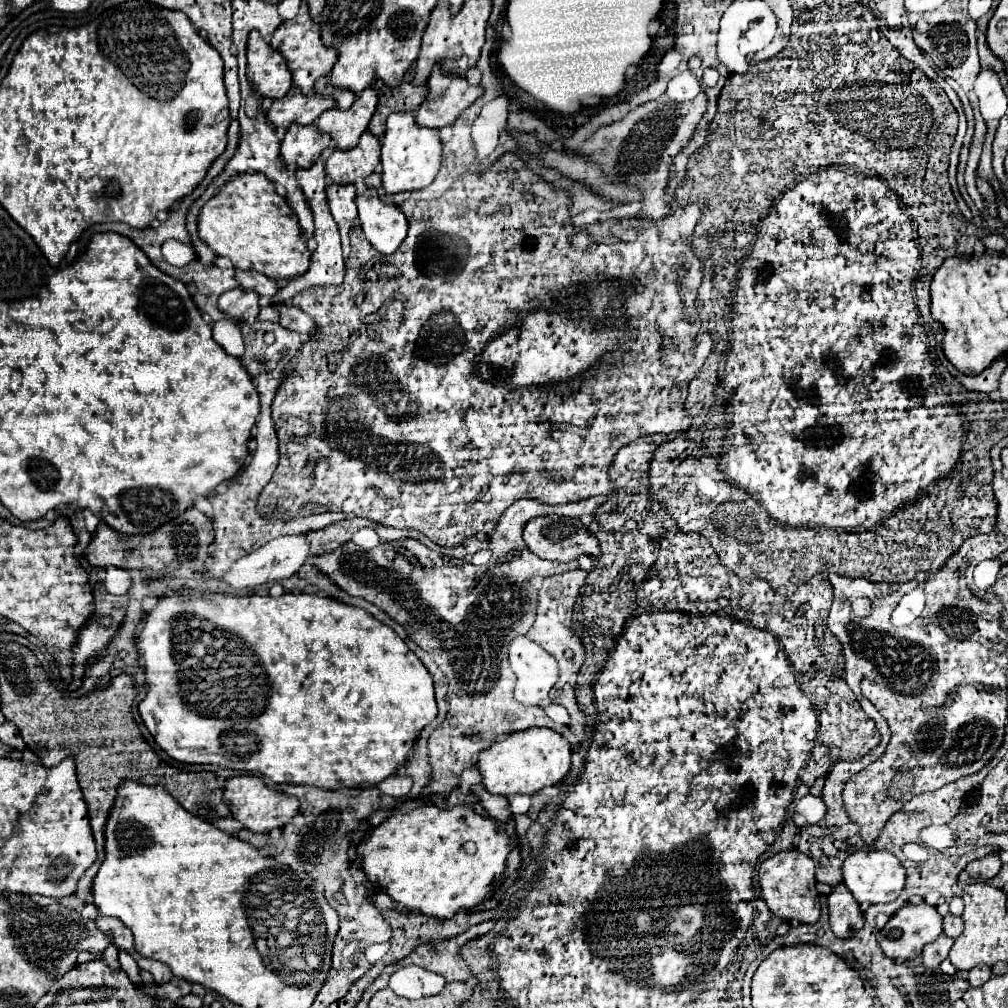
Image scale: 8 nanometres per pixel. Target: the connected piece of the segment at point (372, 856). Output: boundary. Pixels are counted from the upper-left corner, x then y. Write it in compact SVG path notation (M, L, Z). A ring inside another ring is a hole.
M423 805L411 813L385 819L357 847L357 853L363 857L361 867L369 881L397 905L449 919L461 909L473 909L503 879L507 855L513 847L499 823L467 805L451 809ZM465 843L475 843L475 853L465 851Z

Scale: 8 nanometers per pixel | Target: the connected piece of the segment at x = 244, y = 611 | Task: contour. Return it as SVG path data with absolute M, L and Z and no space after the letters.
M183 593L161 597L157 607L147 613L143 629L137 639L143 651L143 669L149 683L149 693L139 705L139 713L155 737L157 745L181 763L219 765L237 771L249 771L269 777L273 783L283 785L315 785L327 791L351 789L361 785L377 785L403 765L425 725L437 717L437 703L433 695L433 679L419 657L403 643L403 639L381 621L373 619L367 611L353 605L339 603L329 597L309 593L285 593L281 597L233 597L227 593Z

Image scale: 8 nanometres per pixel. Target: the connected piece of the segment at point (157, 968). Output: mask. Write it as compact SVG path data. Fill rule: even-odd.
M131 951L131 957L139 963L139 967L143 971L149 971L159 985L163 985L163 983L167 983L171 979L171 969L165 963L153 961L153 959L147 959L147 957L137 957L137 955L139 955L137 951Z

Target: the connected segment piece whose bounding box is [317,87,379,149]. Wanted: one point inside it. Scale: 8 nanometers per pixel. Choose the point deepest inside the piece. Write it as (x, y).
(345, 127)

